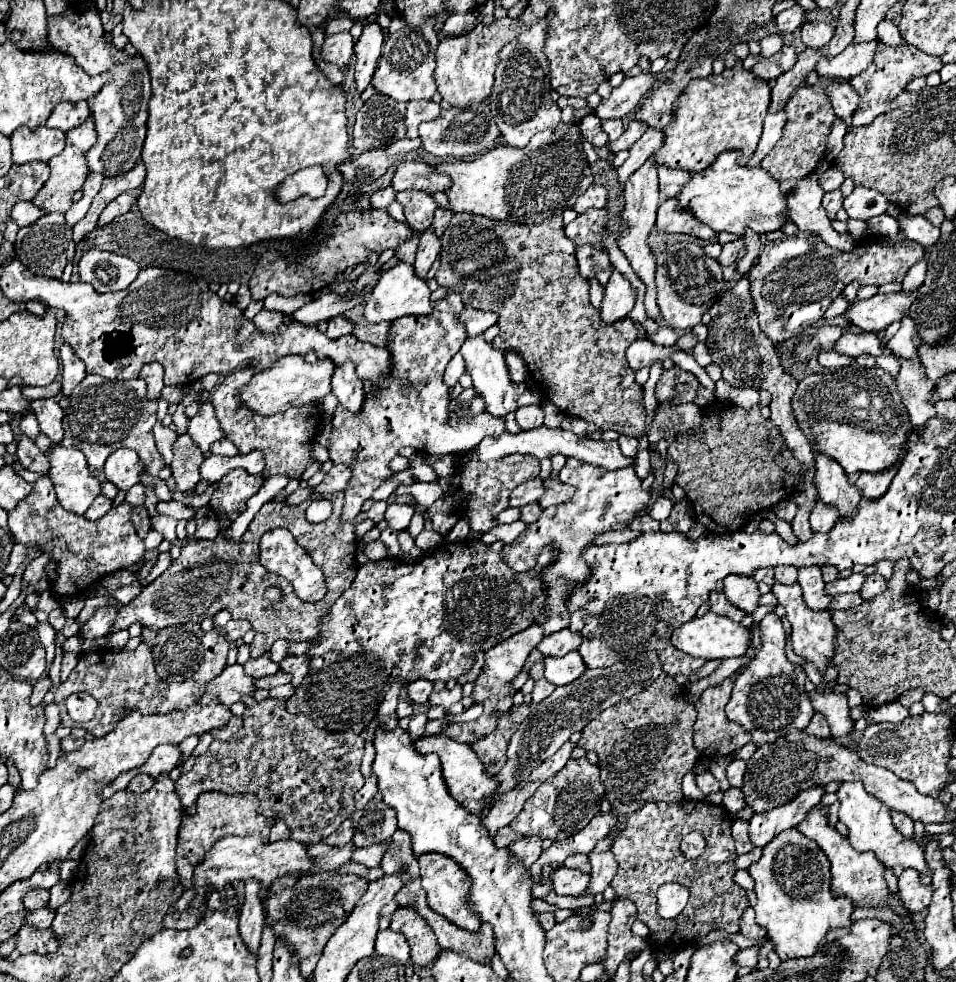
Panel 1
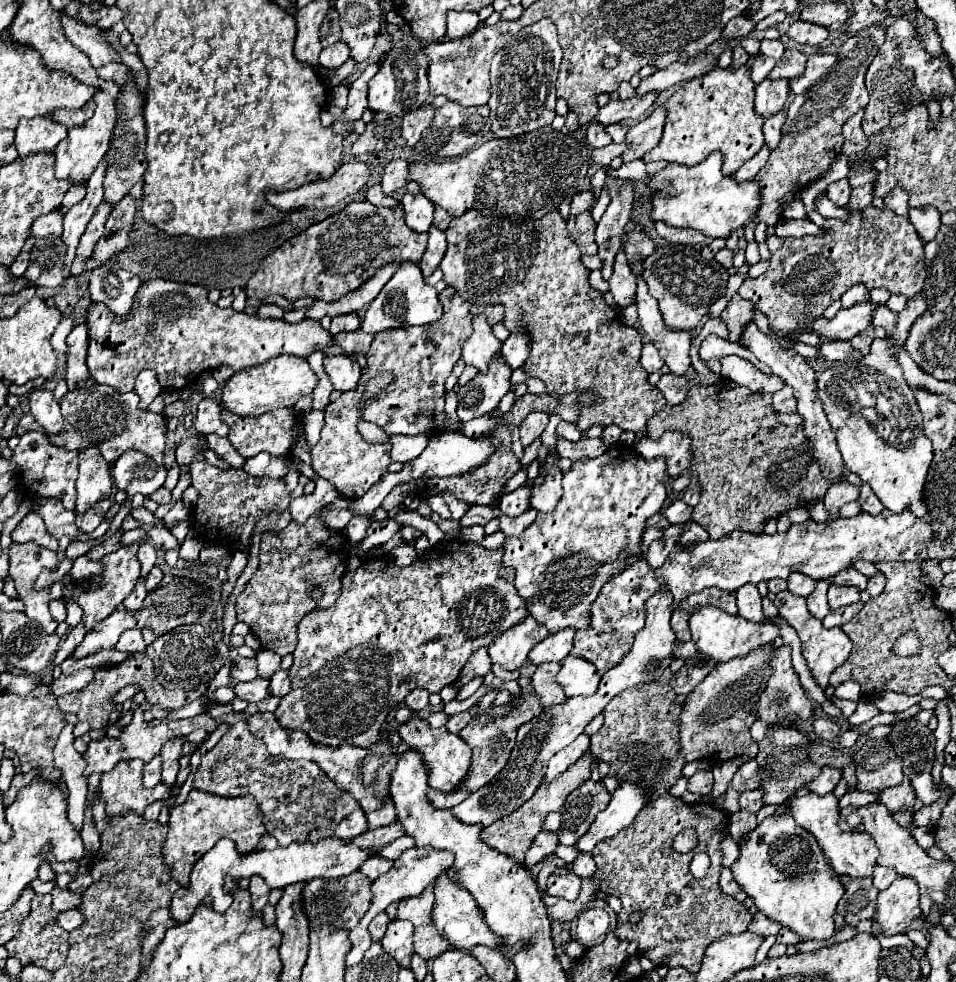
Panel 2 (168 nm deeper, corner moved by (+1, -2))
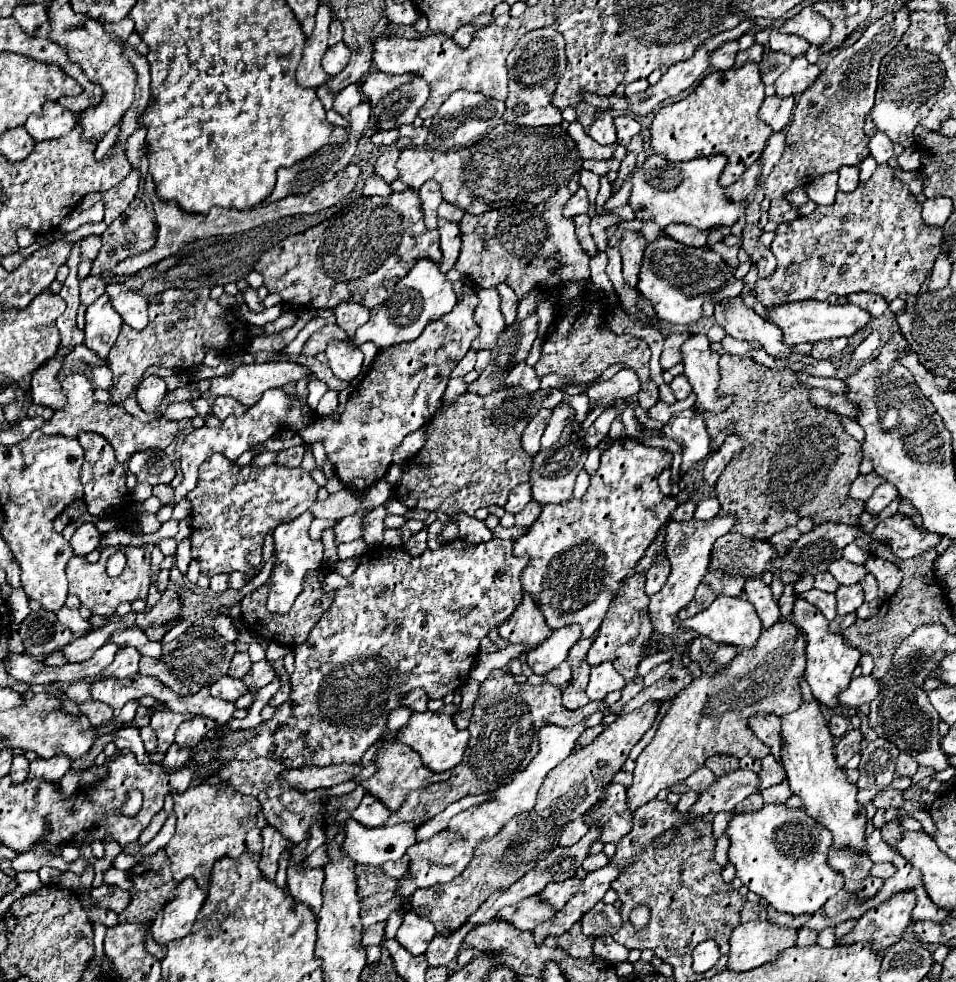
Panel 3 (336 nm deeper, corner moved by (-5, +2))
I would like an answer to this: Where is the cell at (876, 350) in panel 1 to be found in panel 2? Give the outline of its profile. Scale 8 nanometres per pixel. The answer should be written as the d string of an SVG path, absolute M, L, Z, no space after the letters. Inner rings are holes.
M825 342L817 346L817 350L819 350L821 360L843 360L845 356L849 356L851 344L849 342Z

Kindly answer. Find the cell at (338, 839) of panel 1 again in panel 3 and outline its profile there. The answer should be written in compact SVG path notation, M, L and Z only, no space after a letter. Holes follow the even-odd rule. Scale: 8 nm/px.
M365 794L361 804L353 812L353 818L359 820L359 824L363 824L367 828L383 826L383 822L389 816L391 816L391 812L387 812L387 808L383 808L383 804L379 804L379 800L375 800L371 794Z

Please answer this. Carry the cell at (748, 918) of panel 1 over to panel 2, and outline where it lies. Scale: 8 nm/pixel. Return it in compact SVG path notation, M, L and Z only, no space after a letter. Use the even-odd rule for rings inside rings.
M757 912L755 916L753 916L753 924L749 926L749 930L751 932L755 932L755 934L761 934L761 936L771 936L771 934L779 934L779 930L781 930L783 926L781 924L777 924L777 922L773 922L773 920L769 920L765 914L761 914L761 912Z

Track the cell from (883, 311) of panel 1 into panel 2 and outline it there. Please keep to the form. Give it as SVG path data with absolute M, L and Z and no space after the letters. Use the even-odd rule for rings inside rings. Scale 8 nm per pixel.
M871 302L855 304L851 308L841 308L837 316L831 320L823 316L819 320L813 320L813 326L809 326L809 330L829 340L851 340L853 336L861 334L867 326L871 326L871 314L873 314Z

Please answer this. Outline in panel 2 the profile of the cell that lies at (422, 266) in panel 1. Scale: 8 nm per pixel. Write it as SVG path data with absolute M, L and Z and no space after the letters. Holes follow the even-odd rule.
M431 226L427 250L425 250L425 254L423 254L423 260L419 262L423 276L431 276L431 274L439 268L439 264L441 264L441 260L443 260L443 256L445 256L445 250L447 250L445 232L439 230L437 226Z

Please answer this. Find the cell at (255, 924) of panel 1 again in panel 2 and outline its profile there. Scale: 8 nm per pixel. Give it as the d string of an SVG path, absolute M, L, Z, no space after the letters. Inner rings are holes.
M253 876L253 878L251 878L249 892L251 892L251 900L253 900L253 910L255 910L255 912L263 910L263 906L269 902L269 888L267 888L267 884L261 880L261 876Z

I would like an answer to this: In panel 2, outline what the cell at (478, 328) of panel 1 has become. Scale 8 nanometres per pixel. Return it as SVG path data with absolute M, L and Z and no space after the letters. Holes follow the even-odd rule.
M485 304L485 306L473 306L471 308L471 314L473 316L477 316L477 314L485 314L487 316L487 322L493 326L493 324L497 324L497 322L501 322L503 320L503 306L501 304Z

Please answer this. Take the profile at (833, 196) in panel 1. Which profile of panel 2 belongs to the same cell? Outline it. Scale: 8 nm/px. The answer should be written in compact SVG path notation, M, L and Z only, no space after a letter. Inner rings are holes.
M841 178L837 182L831 182L827 186L827 196L831 202L835 202L837 206L845 206L849 202L849 194L851 194L851 188L849 188L849 182L847 178Z

